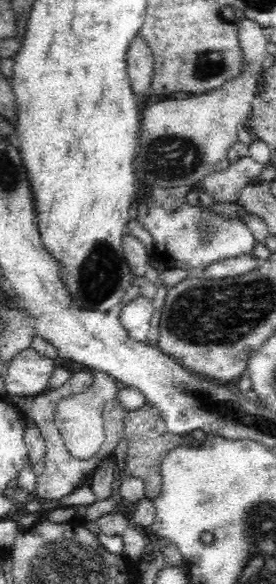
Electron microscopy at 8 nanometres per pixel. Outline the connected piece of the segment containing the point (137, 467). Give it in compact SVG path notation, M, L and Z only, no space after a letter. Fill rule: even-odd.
M144 405L142 409L130 411L124 417L124 433L128 439L128 455L126 455L126 473L128 477L140 477L146 481L146 499L156 501L162 493L162 459L166 457L166 451L174 451L174 447L196 447L192 439L186 439L184 435L174 435L168 431L164 417L160 411L152 405Z

